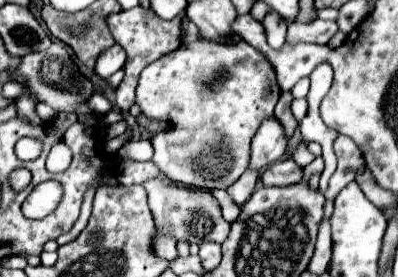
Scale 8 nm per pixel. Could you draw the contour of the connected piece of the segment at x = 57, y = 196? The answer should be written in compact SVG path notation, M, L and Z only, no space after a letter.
M49 180L36 186L23 202L21 211L29 219L41 219L53 212L61 200L63 189L57 181Z

